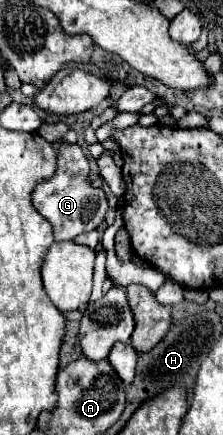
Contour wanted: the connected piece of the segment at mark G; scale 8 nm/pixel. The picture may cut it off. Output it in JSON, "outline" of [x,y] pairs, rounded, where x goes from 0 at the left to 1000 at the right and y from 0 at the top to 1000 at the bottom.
{"outline":[[[274,329],[238,407],[157,425],[139,439],[139,462],[148,476],[229,513],[256,554],[327,554],[345,540],[435,526],[480,490],[471,444],[399,421],[399,366],[345,329]]]}

